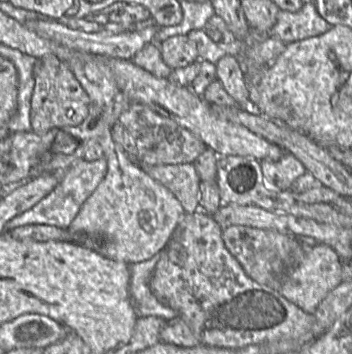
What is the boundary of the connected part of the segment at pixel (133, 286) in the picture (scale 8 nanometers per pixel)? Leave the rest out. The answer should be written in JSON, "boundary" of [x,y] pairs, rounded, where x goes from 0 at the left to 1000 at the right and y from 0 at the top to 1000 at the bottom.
{"boundary":[[[457,712],[415,737],[369,749],[369,839],[395,895],[443,893],[474,910],[506,887],[457,856],[426,814],[432,774],[455,729]]]}

